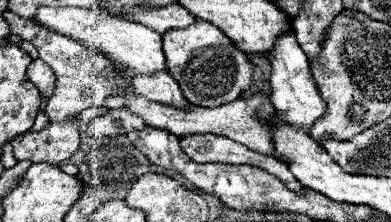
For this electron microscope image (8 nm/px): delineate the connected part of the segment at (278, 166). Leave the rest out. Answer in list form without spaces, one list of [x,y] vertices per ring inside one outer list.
[[[211,133],[185,135],[185,137],[181,137],[181,147],[195,163],[247,163],[247,165],[259,167],[259,169],[279,177],[293,191],[303,187],[291,175],[289,167],[283,161],[269,157],[269,155],[255,153],[255,151],[243,147],[241,143],[235,143],[221,135],[211,135]]]

